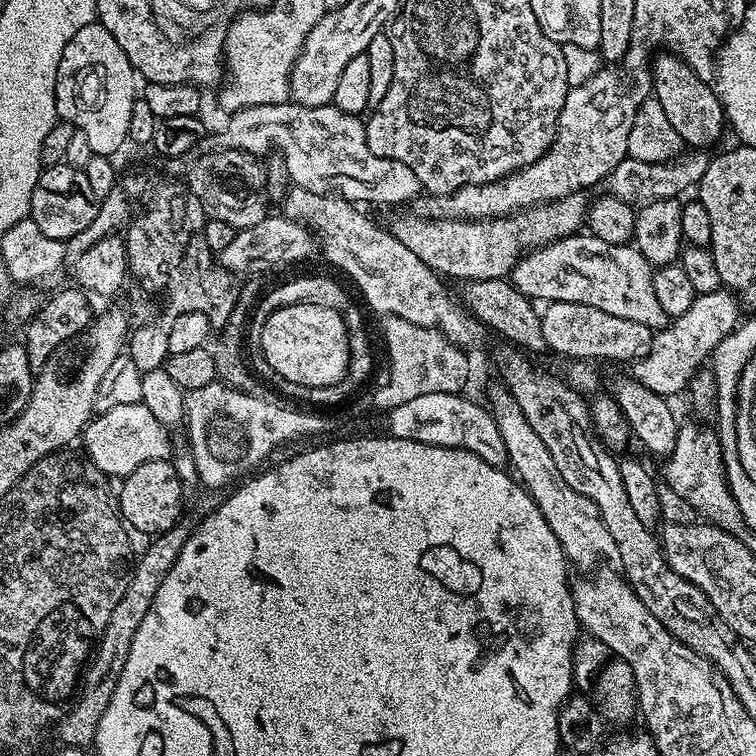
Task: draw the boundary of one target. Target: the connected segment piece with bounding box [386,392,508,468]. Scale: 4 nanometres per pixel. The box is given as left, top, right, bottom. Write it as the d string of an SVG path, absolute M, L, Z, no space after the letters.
M460 392L422 394L410 402L402 402L402 406L387 409L386 416L387 435L394 438L413 440L430 446L470 450L470 454L478 454L482 462L490 462L490 466L495 468L504 468L508 464L508 451L502 442L502 434L498 434L498 426L492 413L483 403L475 404Z

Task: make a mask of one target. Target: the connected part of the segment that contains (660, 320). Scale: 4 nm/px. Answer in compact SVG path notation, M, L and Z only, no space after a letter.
M577 234L525 252L518 263L513 266L510 282L522 295L527 296L533 302L561 300L582 306L594 306L594 310L614 314L614 318L630 318L630 322L638 322L642 326L656 330L653 333L650 350L642 359L633 361L630 372L633 378L642 383L644 387L659 395L672 398L674 394L687 389L693 376L703 367L702 362L705 363L711 357L718 342L735 331L742 318L742 308L735 293L719 288L710 293L697 295L690 309L670 322L666 310L662 310L658 298L654 295L653 271L652 265L646 262L646 258L642 258L642 254L631 243L611 244L602 242L602 238L591 234Z

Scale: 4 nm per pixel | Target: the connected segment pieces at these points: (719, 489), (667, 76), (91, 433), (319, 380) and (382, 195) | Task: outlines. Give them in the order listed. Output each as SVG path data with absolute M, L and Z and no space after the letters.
M692 422L681 423L678 429L676 447L665 464L664 482L670 485L676 494L682 494L682 498L686 498L686 502L690 502L690 506L694 506L696 513L705 521L728 531L743 527L742 514L739 513L726 479L722 448L718 435L713 429L708 430L696 426Z
M671 54L657 55L651 61L650 67L652 70L654 97L662 104L663 113L669 118L671 126L674 126L674 130L681 136L683 143L692 150L711 149L711 144L719 142L724 128L726 132L724 108L720 104L720 98L716 94L715 87L709 81L698 78L698 74L694 74L691 66L686 61L681 60L679 56L673 56Z
M141 402L130 406L114 406L114 410L99 413L84 427L82 440L88 443L86 455L92 464L109 478L123 478L138 470L142 462L169 459L173 452L168 436L169 429L160 424L158 418L154 418L154 414L146 410Z
M302 303L276 310L262 326L258 343L258 350L265 356L267 367L273 368L286 383L301 384L304 390L339 385L348 372L348 340L343 318L340 313L326 306Z
M295 102L263 104L240 108L237 112L231 113L227 119L228 129L220 136L219 147L241 148L243 152L253 154L275 150L286 160L291 183L304 187L308 191L335 193L348 201L365 200L368 204L404 204L407 200L414 199L415 201L421 195L422 189L418 182L418 174L414 174L414 170L410 170L410 166L402 162L374 154L374 150L370 150L364 133L365 121L360 116L351 116L338 110L333 103L313 108Z

